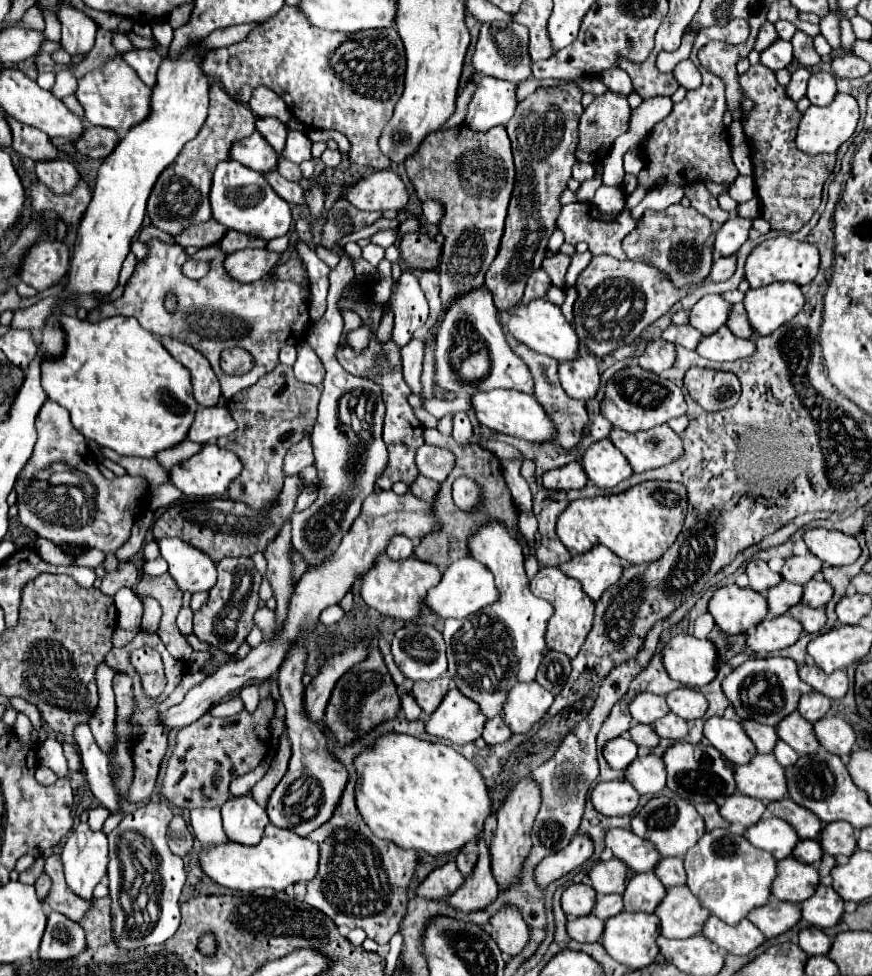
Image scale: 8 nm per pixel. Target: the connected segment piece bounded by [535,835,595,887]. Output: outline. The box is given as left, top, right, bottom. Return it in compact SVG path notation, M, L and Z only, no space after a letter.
M575 835L573 841L559 853L545 857L537 869L535 869L535 879L541 887L547 887L551 881L567 875L575 867L583 865L591 855L595 847L589 835Z

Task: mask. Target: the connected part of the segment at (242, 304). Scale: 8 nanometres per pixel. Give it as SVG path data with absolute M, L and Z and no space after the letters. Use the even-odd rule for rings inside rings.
M159 239L149 241L149 257L135 269L133 277L125 285L125 293L117 301L103 303L101 309L95 309L89 313L89 321L101 321L105 317L125 315L135 317L141 327L151 331L159 337L173 337L181 343L187 343L195 347L199 353L203 353L219 383L221 393L225 399L231 399L241 389L251 387L257 383L261 375L267 371L273 371L279 363L279 351L283 345L299 343L305 329L295 329L295 323L299 323L301 313L301 325L311 325L309 319L309 289L299 287L295 281L255 281L255 283L241 283L229 277L229 273L223 269L227 253L223 253L217 245L215 247L203 247L201 249L201 261L209 263L209 273L201 281L187 279L181 273L181 265L187 261L187 255L183 247L179 245L165 245ZM167 291L177 293L177 311L175 315L169 315L163 307L163 297ZM229 347L241 347L247 353L253 355L255 365L251 371L247 371L243 377L231 377L221 371L219 359L221 351Z

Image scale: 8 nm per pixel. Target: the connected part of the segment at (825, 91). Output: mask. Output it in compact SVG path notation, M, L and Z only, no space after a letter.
M817 71L811 75L809 79L809 87L807 87L807 97L813 105L829 105L833 101L833 97L837 95L837 85L835 85L835 77L827 71Z

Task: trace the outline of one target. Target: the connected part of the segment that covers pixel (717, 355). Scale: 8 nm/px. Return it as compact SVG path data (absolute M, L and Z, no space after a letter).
M721 327L717 333L701 339L697 353L711 361L737 361L755 353L755 341L735 337L731 329Z

